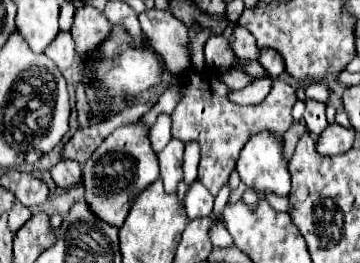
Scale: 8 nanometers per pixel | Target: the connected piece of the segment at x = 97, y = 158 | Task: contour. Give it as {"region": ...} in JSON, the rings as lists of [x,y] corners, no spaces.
{"region":[[[178,82],[172,84],[160,96],[157,104],[148,114],[144,114],[136,124],[128,124],[114,130],[100,144],[100,148],[84,162],[82,166],[82,180],[86,188],[84,200],[88,202],[88,208],[92,210],[92,214],[96,214],[96,218],[100,218],[102,222],[108,222],[110,226],[120,228],[130,212],[132,202],[142,194],[144,188],[148,188],[148,184],[158,180],[158,160],[150,148],[148,128],[156,122],[156,116],[160,112],[167,114],[173,112],[180,100],[178,88],[180,88]]]}

